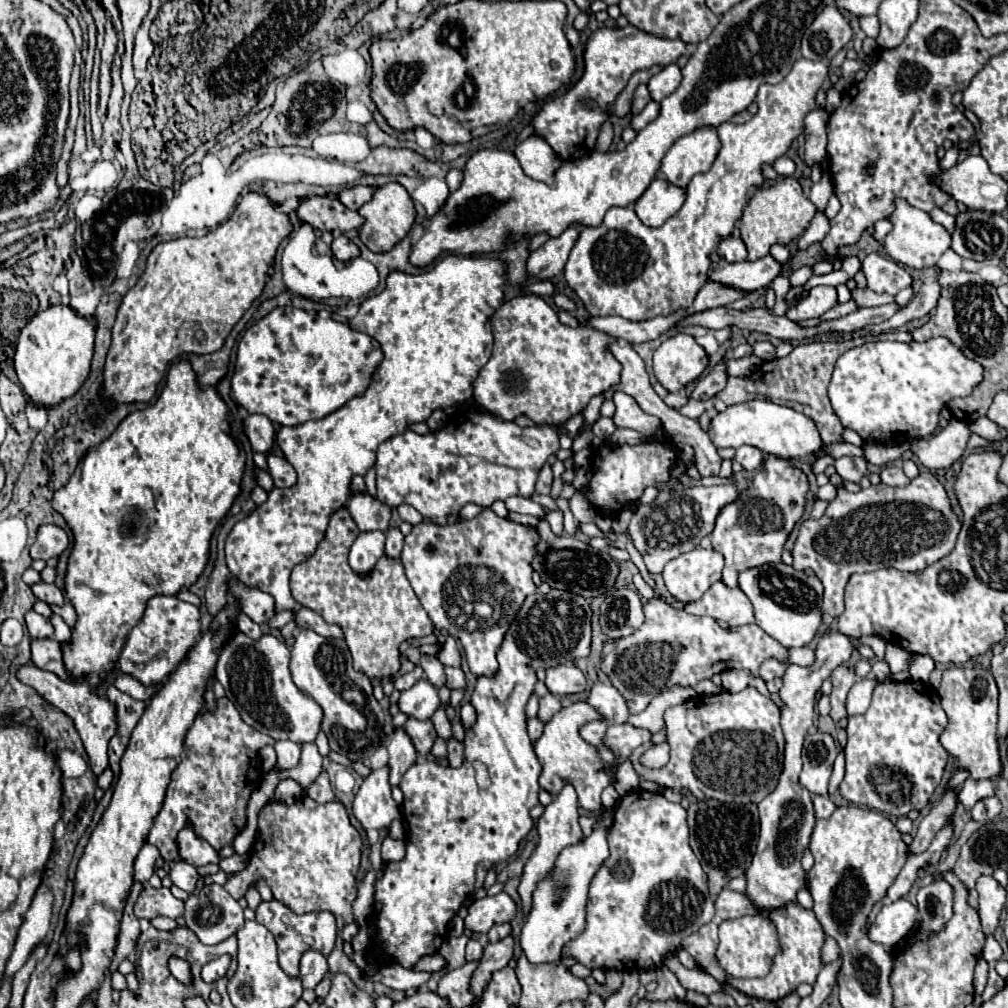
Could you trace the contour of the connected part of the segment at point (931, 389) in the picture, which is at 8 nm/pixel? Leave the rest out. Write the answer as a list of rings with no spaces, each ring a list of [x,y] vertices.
[[[938,336],[924,344],[878,340],[866,342],[858,348],[850,348],[838,358],[832,382],[828,386],[828,396],[844,428],[856,430],[864,442],[902,444],[930,436],[938,426],[942,406],[952,398],[968,396],[980,380],[982,380],[982,366],[978,366],[978,362],[970,362],[948,338]]]

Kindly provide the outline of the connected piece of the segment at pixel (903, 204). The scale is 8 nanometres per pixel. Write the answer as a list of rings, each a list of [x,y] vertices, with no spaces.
[[[906,200],[896,202],[896,210],[894,210],[894,214],[888,216],[888,220],[894,224],[894,228],[886,236],[884,248],[886,248],[886,252],[888,252],[888,256],[892,260],[896,260],[896,262],[900,262],[904,266],[910,266],[910,268],[936,266],[940,256],[950,248],[950,234],[946,232],[946,228],[932,222],[928,212],[910,206]]]

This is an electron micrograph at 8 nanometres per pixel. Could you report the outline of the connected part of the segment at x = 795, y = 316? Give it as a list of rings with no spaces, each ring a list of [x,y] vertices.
[[[816,286],[808,292],[804,300],[800,300],[796,306],[792,306],[786,316],[792,322],[802,322],[808,318],[818,318],[826,310],[830,310],[836,304],[836,288],[832,286]]]

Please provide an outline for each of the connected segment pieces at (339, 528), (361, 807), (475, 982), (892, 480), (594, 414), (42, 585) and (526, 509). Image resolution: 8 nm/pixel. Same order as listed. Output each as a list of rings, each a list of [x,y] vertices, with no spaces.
[[[346,508],[334,512],[316,552],[292,570],[290,589],[298,604],[318,612],[328,624],[342,628],[354,658],[354,670],[366,676],[388,678],[398,672],[398,646],[406,638],[432,634],[434,624],[422,610],[400,558],[382,556],[364,576],[350,568],[348,552],[358,534],[360,530]]]
[[[388,766],[372,770],[356,792],[352,812],[360,820],[364,830],[382,830],[392,820],[400,818],[400,806],[392,800],[390,794],[388,772]]]
[[[512,936],[496,942],[496,944],[488,942],[488,946],[484,948],[484,956],[482,956],[476,972],[472,974],[472,980],[470,980],[470,992],[478,1002],[482,998],[482,992],[486,990],[492,974],[506,968],[508,962],[512,960],[512,948],[514,948]]]
[[[898,464],[884,466],[882,472],[880,472],[880,478],[882,478],[882,484],[896,486],[896,488],[902,488],[902,486],[906,486],[910,482],[910,478],[904,474],[904,470]]]
[[[598,394],[598,396],[594,396],[592,400],[590,400],[590,404],[586,406],[586,410],[582,412],[582,416],[584,416],[584,424],[578,428],[578,432],[572,432],[570,434],[570,438],[576,438],[582,430],[586,430],[586,428],[590,428],[596,420],[598,420],[598,416],[600,416],[600,406],[602,406],[602,402],[604,402],[604,396],[602,394]]]
[[[36,582],[30,586],[30,590],[34,592],[34,596],[42,602],[48,602],[48,604],[62,604],[64,602],[64,596],[60,592],[58,586],[54,584],[46,584],[46,582]]]
[[[514,496],[514,498],[508,498],[506,500],[506,508],[510,512],[518,512],[518,514],[532,514],[532,516],[538,516],[538,518],[544,518],[546,512],[540,504],[532,502],[530,498],[522,498],[522,496]]]

